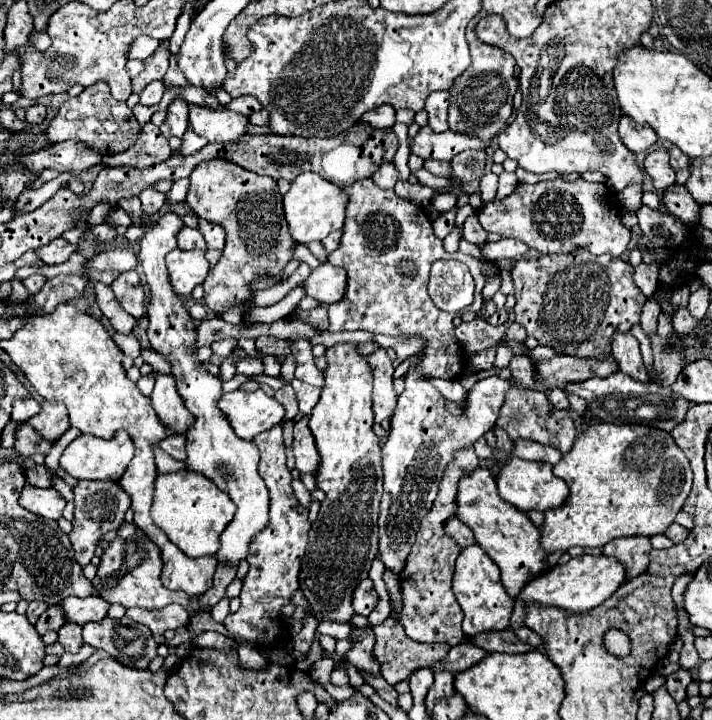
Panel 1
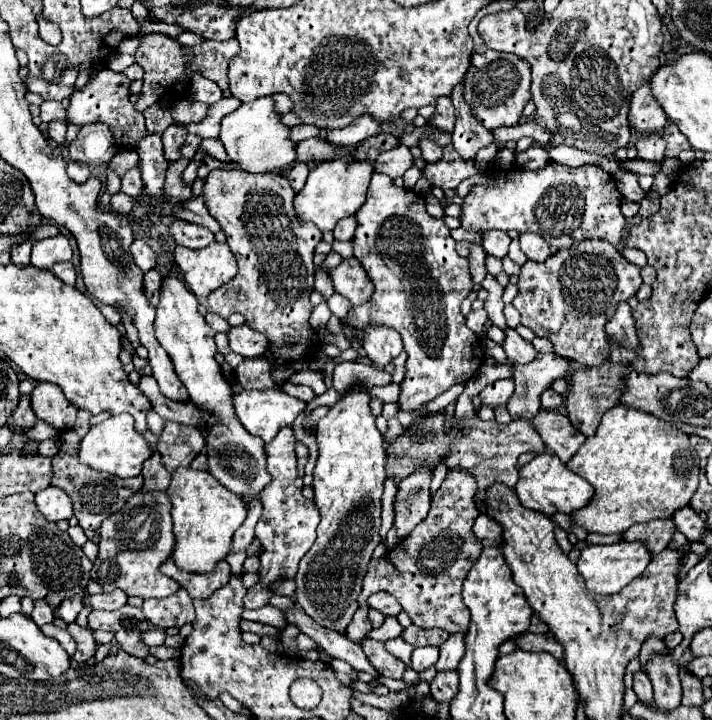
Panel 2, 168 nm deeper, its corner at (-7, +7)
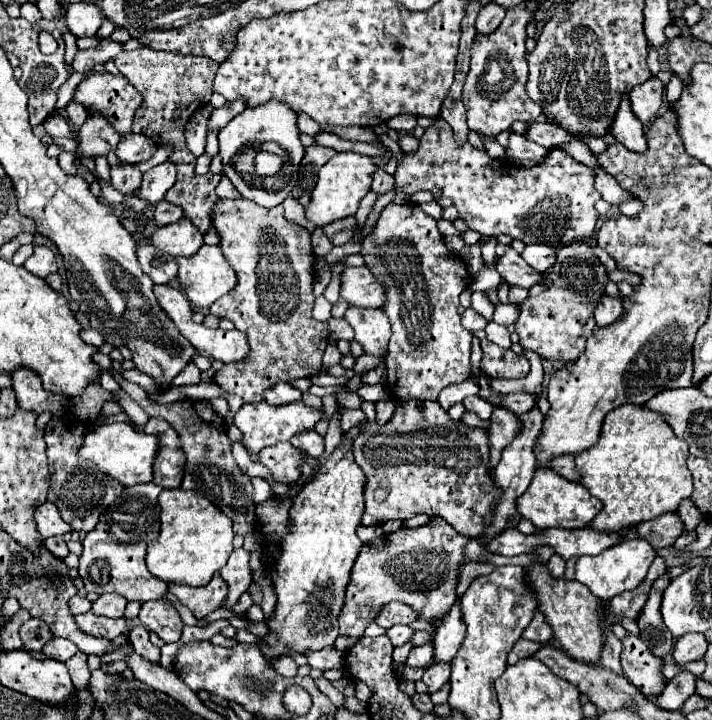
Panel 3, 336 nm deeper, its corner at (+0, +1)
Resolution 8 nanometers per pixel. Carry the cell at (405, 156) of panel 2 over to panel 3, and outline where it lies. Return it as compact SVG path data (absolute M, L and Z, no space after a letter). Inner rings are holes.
M377 167L375 175L373 175L371 191L373 191L373 193L383 195L383 193L387 193L387 191L391 191L391 189L393 189L393 175L385 173L385 169L383 169L383 167Z

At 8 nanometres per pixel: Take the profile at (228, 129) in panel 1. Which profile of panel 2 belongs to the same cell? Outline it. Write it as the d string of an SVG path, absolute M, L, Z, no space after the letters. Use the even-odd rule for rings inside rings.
M270 97L242 103L220 123L220 141L224 143L228 157L240 163L240 169L248 173L270 173L272 169L280 169L296 161L294 141L290 141L288 135L290 129L280 123L280 115L274 111L274 101Z

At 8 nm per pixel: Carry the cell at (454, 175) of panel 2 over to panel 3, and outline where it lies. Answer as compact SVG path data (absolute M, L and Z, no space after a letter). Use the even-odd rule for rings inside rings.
M437 117L433 125L427 127L423 137L419 139L419 149L399 159L393 189L405 195L427 190L433 193L434 198L448 197L457 207L459 217L469 225L469 229L479 231L483 237L503 233L521 239L523 243L565 247L571 241L591 237L595 231L599 219L595 211L595 201L601 199L601 195L593 187L593 181L595 181L593 171L587 165L569 157L563 149L549 149L545 161L541 161L531 169L517 167L507 159L491 159L485 151L475 149L469 143L457 145L453 139L453 129L441 117Z

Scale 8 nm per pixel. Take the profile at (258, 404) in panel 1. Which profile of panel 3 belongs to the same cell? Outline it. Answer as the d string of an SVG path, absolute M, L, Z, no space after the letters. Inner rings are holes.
M261 401L261 403L245 403L235 415L235 425L243 433L245 447L255 455L263 447L269 447L269 445L273 445L277 441L289 441L297 433L313 431L315 425L319 423L319 419L321 419L321 411L307 407L303 401L295 401L295 403L279 405L279 407L273 407L273 405L265 403L265 401Z

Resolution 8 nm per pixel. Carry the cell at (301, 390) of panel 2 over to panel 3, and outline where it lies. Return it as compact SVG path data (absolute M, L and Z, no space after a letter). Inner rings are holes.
M279 383L279 385L273 385L269 391L265 391L265 401L269 405L287 405L299 399L301 399L301 391L289 383Z

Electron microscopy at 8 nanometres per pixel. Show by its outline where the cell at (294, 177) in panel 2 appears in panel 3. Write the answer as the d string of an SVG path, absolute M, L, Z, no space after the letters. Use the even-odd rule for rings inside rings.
M287 197L287 199L283 201L283 209L285 209L285 217L287 217L289 221L301 225L303 229L309 229L309 233L315 231L315 227L307 221L307 217L305 217L305 209L301 207L301 203L297 203L297 199Z

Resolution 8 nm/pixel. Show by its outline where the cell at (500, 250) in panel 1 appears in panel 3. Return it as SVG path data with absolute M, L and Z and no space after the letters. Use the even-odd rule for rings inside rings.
M533 243L533 245L527 245L527 247L525 247L525 251L523 251L521 257L523 257L533 269L545 273L547 269L551 269L551 267L555 265L555 261L557 261L557 251L555 251L555 249L549 249L547 245L537 245L537 243Z

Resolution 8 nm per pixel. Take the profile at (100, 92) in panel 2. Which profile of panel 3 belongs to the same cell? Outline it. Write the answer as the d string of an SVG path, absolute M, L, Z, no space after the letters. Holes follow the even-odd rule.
M93 71L91 75L87 75L87 77L77 85L75 101L77 101L77 103L83 103L89 111L103 113L105 117L109 117L111 125L113 125L121 135L127 135L127 133L131 133L133 115L135 115L135 111L139 109L143 97L141 97L141 93L139 93L123 75L113 75L113 73L107 73L107 71L103 71L103 73Z

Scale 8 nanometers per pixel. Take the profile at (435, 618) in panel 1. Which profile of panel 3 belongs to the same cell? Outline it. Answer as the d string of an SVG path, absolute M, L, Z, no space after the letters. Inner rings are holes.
M433 517L431 525L417 529L401 527L395 533L363 543L351 571L345 605L337 617L339 633L355 639L363 637L365 627L377 619L377 613L389 601L407 603L421 615L421 619L439 623L457 601L457 565L465 557L463 549L467 541L469 539L461 537L451 525L447 525L447 521Z

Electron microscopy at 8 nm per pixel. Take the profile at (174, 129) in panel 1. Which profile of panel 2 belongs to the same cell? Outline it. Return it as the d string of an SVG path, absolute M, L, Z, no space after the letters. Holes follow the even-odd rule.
M172 123L164 135L162 135L162 141L164 141L164 157L166 161L176 161L180 159L180 147L184 145L184 139L186 139L188 131L184 129L184 125L180 123Z

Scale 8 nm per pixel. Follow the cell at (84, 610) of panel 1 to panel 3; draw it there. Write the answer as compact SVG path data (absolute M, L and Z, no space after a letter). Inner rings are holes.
M99 595L99 599L93 603L93 613L119 619L123 617L125 607L127 607L127 599L121 595Z

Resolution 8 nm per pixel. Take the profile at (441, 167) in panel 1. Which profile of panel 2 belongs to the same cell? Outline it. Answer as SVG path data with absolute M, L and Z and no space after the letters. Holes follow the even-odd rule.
M426 137L420 139L420 149L422 149L422 157L428 163L436 163L436 159L440 159L440 155L442 155L442 147L438 147L434 141L430 141Z

